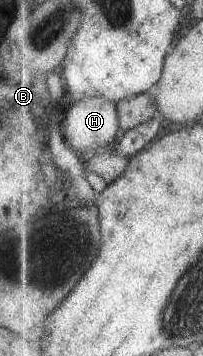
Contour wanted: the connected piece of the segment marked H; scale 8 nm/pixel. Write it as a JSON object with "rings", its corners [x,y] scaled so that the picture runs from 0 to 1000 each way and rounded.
{"rings":[[[463,272],[365,287],[360,298],[325,326],[325,404],[414,427],[571,393],[596,360],[576,289]]]}

